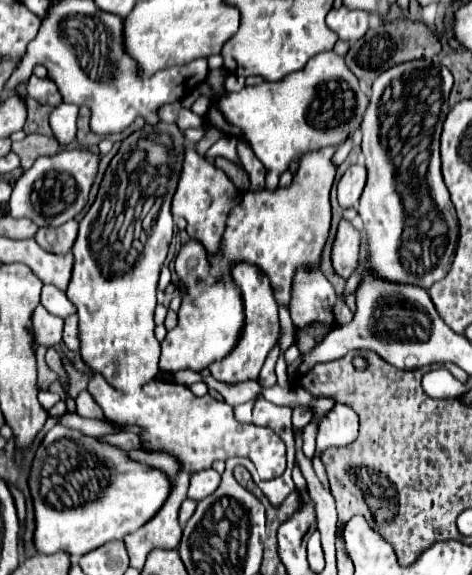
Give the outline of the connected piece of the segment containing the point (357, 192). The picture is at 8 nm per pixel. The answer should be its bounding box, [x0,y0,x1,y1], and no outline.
[337,163,367,209]

